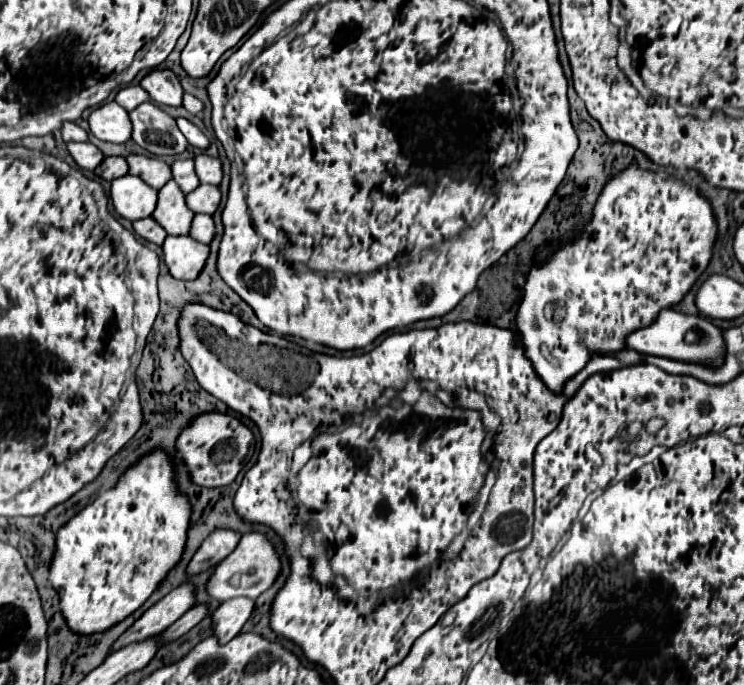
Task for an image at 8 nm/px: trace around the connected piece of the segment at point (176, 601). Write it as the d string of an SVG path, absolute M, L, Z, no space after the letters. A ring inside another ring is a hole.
M182 583L180 587L176 587L172 593L168 593L166 597L162 597L158 603L154 603L148 611L142 613L142 617L138 621L134 621L132 627L128 627L110 647L110 653L144 641L148 637L158 635L160 631L164 631L170 623L174 623L176 619L180 619L190 607L194 605L194 595L192 595L192 585Z

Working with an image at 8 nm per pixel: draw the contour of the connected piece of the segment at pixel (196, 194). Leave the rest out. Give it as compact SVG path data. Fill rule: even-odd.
M198 185L194 191L186 195L186 205L194 213L212 215L218 209L218 203L220 203L220 191L216 185Z

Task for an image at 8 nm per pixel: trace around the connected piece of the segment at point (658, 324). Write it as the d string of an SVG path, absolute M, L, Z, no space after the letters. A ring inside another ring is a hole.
M662 309L654 323L626 337L626 347L638 353L662 355L668 359L714 359L714 363L718 363L718 359L722 359L722 331L706 317Z

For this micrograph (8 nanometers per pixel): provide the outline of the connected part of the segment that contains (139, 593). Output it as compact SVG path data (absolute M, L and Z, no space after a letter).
M152 451L150 455L142 457L136 465L132 465L124 477L120 479L120 483L112 489L108 489L106 493L102 493L94 503L90 503L84 511L80 511L72 521L68 521L56 537L56 553L52 559L52 567L50 567L50 583L54 585L54 589L60 593L60 607L62 613L66 615L66 621L70 623L70 627L74 627L74 631L82 631L82 635L90 635L94 631L106 631L110 629L114 623L122 621L126 615L130 615L132 611L136 611L154 591L154 587L158 587L158 579L162 579L162 575L166 575L166 571L170 571L170 567L174 567L174 563L178 563L178 559L182 557L182 547L186 543L186 519L190 519L190 507L186 507L186 497L176 493L176 483L174 483L174 473L172 473L172 463L168 461L168 457L162 451Z

